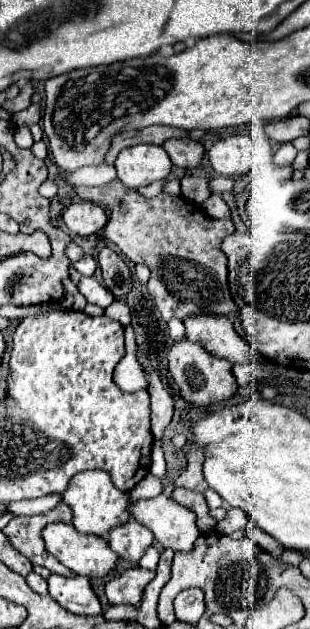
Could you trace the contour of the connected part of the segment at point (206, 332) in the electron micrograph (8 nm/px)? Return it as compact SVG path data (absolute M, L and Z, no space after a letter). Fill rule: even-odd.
M196 316L184 320L184 326L190 342L202 344L206 352L230 360L234 366L250 364L258 358L248 342L236 334L232 320L226 320L226 316Z

